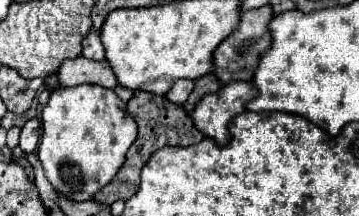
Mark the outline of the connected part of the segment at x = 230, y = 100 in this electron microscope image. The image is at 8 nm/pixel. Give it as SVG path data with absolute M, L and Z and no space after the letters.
M228 83L218 93L206 95L194 109L192 121L196 129L214 139L218 145L230 141L228 123L246 109L246 103L256 97L256 87L250 83Z

